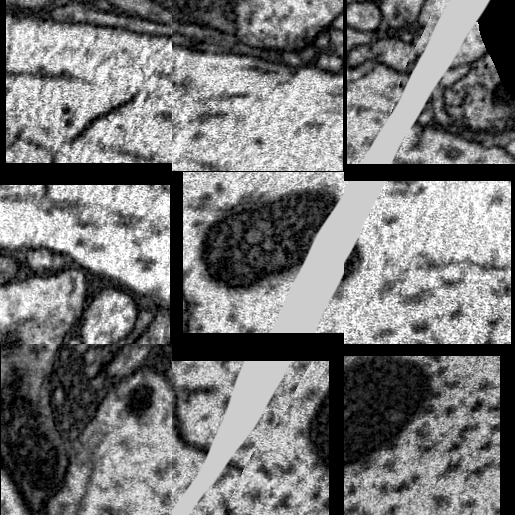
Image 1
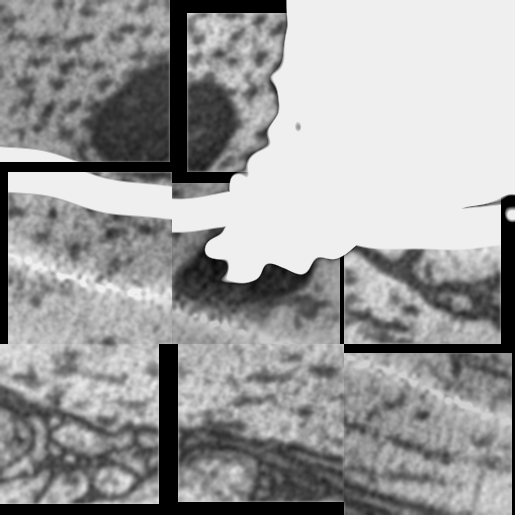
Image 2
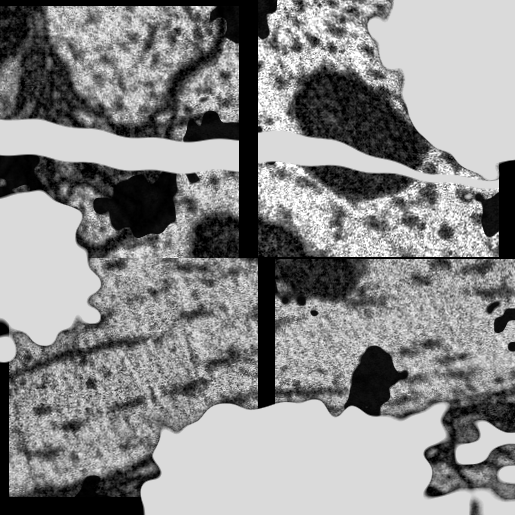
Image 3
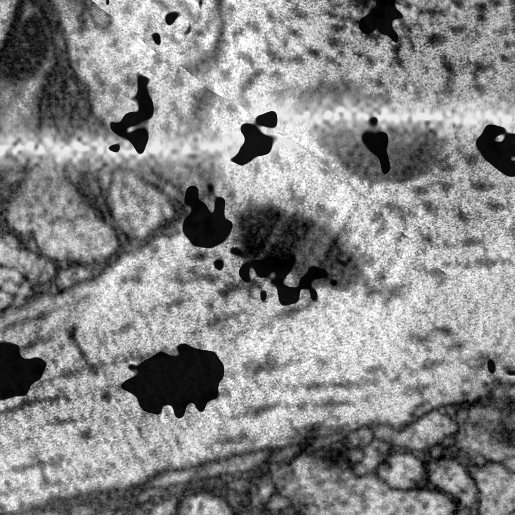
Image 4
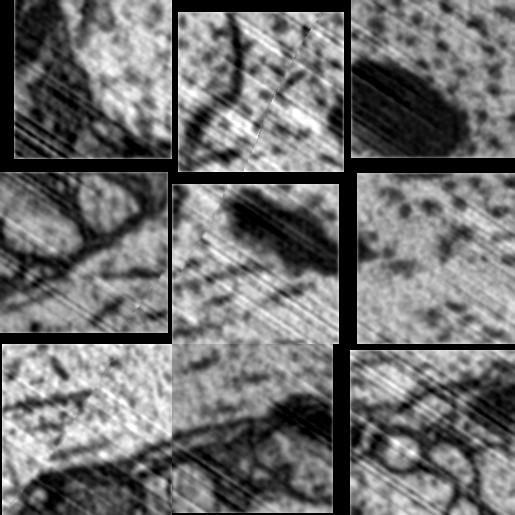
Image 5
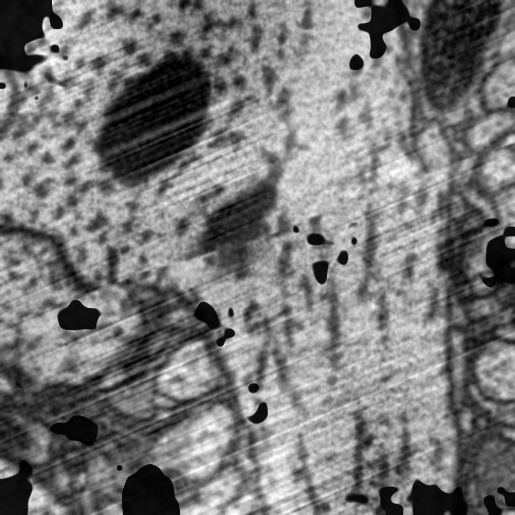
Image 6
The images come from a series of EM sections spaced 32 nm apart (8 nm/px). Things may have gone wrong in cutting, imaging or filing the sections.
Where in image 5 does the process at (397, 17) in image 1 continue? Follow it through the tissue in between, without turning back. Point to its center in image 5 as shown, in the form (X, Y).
(447, 455)

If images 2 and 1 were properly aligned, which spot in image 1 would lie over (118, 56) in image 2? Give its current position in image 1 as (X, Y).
(411, 458)

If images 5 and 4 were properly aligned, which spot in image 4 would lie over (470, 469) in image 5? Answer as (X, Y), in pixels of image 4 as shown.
(473, 489)

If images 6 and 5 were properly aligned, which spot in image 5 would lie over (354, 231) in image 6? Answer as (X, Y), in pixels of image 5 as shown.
(299, 329)

